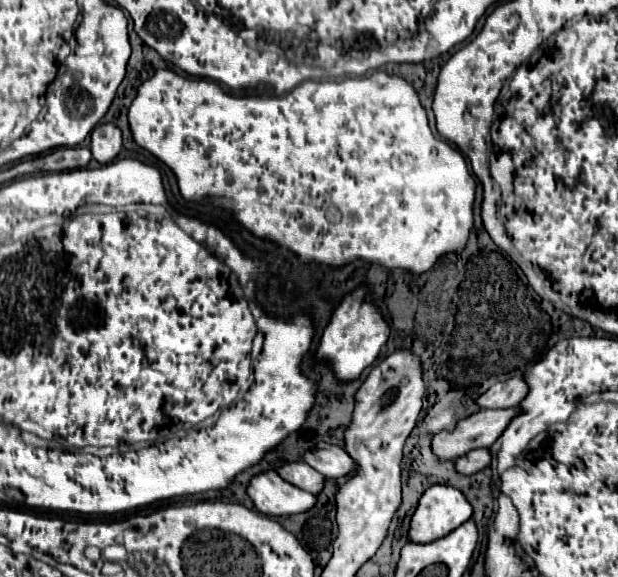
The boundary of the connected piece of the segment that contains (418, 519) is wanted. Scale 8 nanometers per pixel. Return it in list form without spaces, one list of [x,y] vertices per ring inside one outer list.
[[[433,485],[417,503],[409,525],[409,541],[431,543],[471,519],[473,507],[455,487]]]

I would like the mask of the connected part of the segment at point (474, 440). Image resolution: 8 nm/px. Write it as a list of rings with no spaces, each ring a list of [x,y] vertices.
[[[515,407],[477,411],[461,419],[453,431],[435,435],[431,449],[441,461],[455,461],[473,449],[491,447],[491,443],[505,431],[511,417],[517,413],[519,409]]]

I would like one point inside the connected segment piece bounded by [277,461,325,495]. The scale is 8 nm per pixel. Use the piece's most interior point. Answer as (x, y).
(298, 474)

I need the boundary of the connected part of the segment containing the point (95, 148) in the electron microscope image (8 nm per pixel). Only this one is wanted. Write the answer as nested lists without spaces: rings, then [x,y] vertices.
[[[103,123],[103,125],[97,125],[97,129],[93,129],[89,149],[91,149],[95,161],[99,161],[101,165],[107,165],[119,155],[121,143],[123,143],[121,131],[117,129],[117,125]]]

